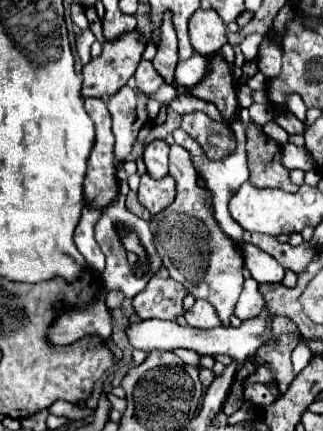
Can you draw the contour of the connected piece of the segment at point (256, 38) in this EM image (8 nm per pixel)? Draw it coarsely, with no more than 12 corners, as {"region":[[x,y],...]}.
{"region":[[246,35],[240,43],[246,61],[258,55],[264,35]]}

